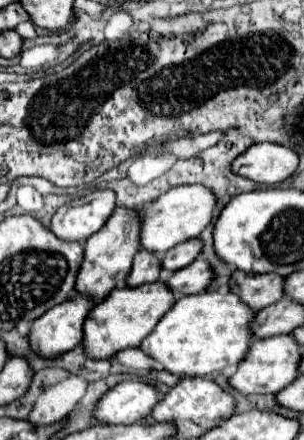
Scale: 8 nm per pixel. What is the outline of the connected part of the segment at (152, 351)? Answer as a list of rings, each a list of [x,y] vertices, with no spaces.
[[[233,293],[185,295],[161,317],[153,333],[141,343],[141,349],[173,375],[209,377],[227,365],[239,365],[245,357],[251,341],[249,323],[253,315],[255,311],[245,307]]]

